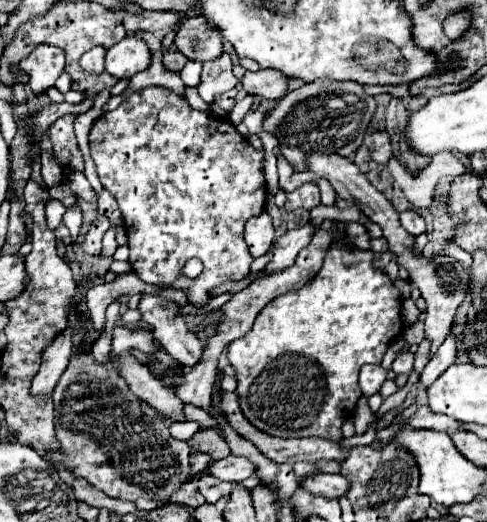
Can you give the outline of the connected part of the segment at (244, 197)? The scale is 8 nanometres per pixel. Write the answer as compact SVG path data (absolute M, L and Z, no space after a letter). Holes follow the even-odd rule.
M144 87L124 97L116 111L102 113L94 121L90 129L90 151L102 187L112 193L122 209L130 265L144 283L186 289L188 299L204 307L210 301L210 287L230 279L244 279L250 273L254 259L244 241L244 225L266 207L266 155L264 149L254 149L236 131L232 121L192 109L186 99L166 87ZM192 257L204 263L204 271L196 279L182 275L184 263Z

